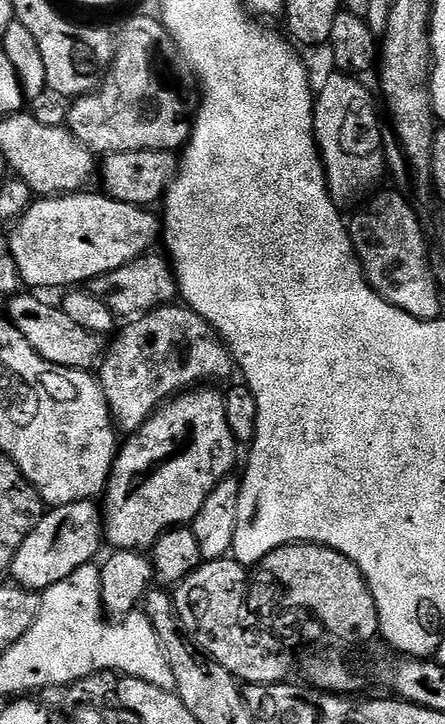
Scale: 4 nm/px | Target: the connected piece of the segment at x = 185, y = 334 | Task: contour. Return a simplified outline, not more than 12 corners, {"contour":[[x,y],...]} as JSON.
{"contour":[[173,302],[111,337],[98,379],[121,433],[234,372],[223,338]]}

